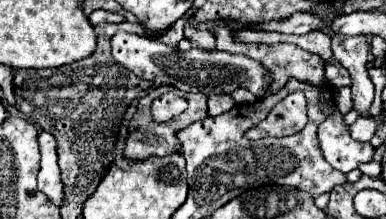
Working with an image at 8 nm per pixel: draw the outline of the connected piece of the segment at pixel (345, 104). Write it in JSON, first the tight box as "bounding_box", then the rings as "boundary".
{"bounding_box":[336,87,352,113],"boundary":[[[342,87],[336,91],[336,107],[340,113],[348,113],[352,109],[352,97],[350,97],[350,87]]]}

